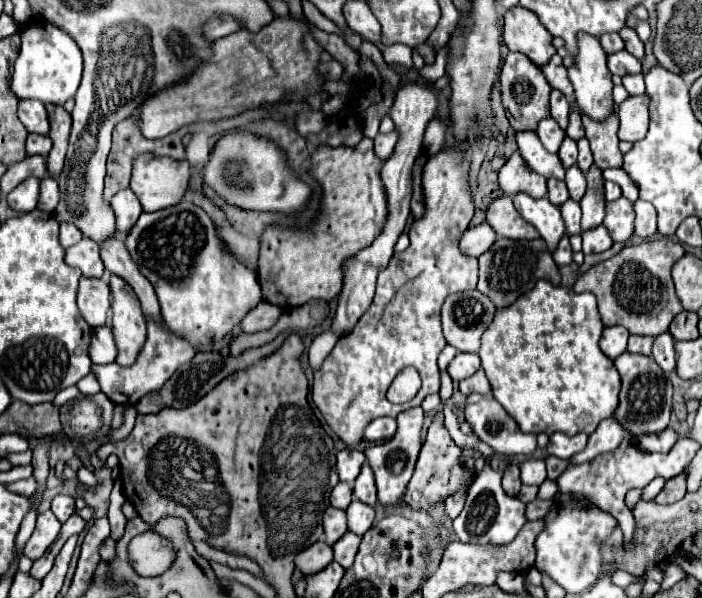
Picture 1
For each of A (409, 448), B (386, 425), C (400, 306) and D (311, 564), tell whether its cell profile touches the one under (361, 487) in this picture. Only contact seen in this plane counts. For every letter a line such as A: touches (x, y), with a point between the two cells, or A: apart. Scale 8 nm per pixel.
A: touches (374, 480)
B: apart
C: apart
D: apart

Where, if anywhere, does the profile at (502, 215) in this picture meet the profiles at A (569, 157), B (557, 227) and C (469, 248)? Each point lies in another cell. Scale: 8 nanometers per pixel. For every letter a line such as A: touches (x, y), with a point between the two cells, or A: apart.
A: apart
B: touches (524, 218)
C: touches (492, 228)

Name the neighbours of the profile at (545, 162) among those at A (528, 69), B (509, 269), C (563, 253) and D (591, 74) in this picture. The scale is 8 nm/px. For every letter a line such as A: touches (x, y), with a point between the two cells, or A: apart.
A: touches (525, 130)
B: apart
C: apart
D: apart

